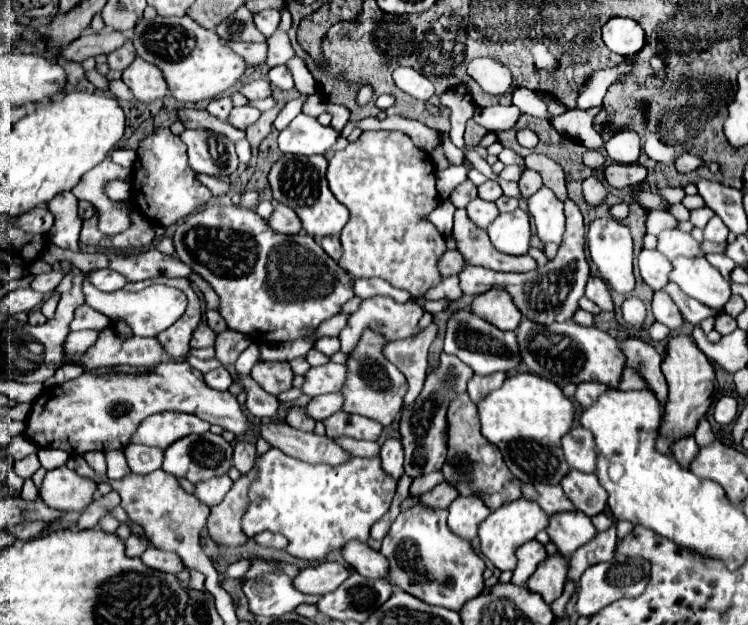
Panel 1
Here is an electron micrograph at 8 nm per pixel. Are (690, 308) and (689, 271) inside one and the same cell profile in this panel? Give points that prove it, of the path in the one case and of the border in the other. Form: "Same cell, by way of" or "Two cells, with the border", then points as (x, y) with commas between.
Two cells, with the border (670, 281), (677, 284), (691, 298), (714, 309), (714, 311), (720, 311)

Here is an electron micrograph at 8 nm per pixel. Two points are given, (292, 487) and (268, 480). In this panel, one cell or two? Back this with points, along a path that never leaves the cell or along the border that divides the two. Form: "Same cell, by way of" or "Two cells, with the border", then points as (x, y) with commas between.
Same cell, by way of (268, 492)

